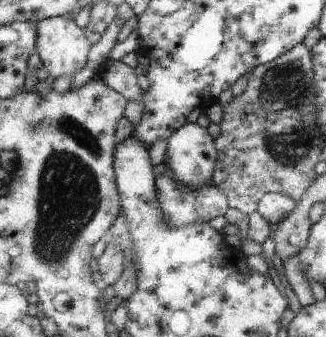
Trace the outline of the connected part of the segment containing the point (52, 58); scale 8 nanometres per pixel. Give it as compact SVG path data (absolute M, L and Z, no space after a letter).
M55 16L37 23L38 46L36 52L41 56L42 64L49 75L55 79L62 75L75 75L81 69L85 69L89 61L89 49L91 43L87 39L84 28L77 27L77 23L69 16Z

